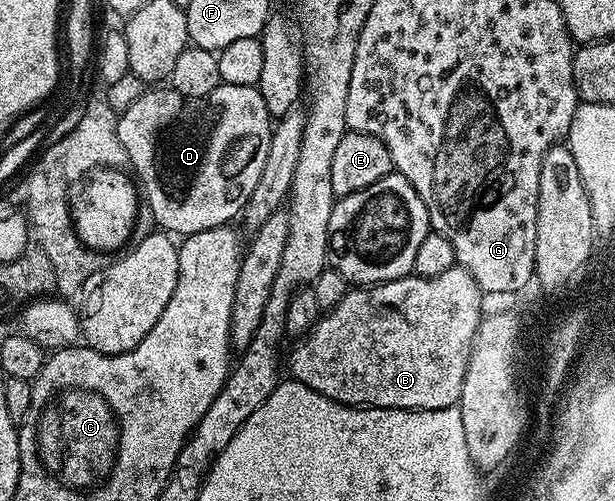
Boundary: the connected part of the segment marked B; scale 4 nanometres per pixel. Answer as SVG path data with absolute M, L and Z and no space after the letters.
M458 267L432 277L408 275L379 285L355 287L291 349L291 373L296 381L342 405L377 409L444 409L459 404L475 332L485 316L485 294L469 271Z

